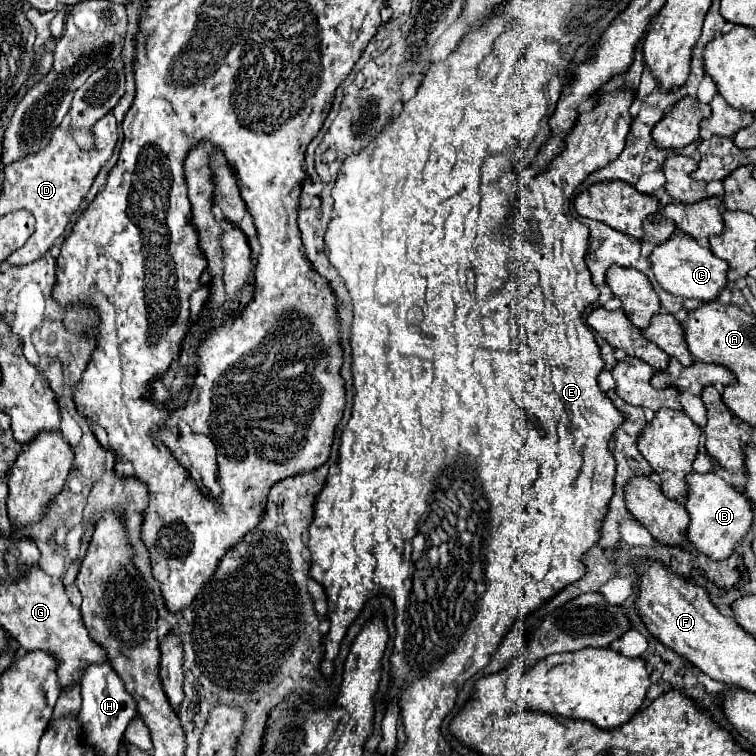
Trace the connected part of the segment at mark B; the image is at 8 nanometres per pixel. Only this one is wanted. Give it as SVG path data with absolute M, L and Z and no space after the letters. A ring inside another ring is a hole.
M690 472L686 476L688 494L686 494L686 510L690 514L688 540L696 548L698 554L704 554L712 560L726 560L742 536L748 532L752 524L752 506L744 494L734 490L726 480L718 474L698 474Z

